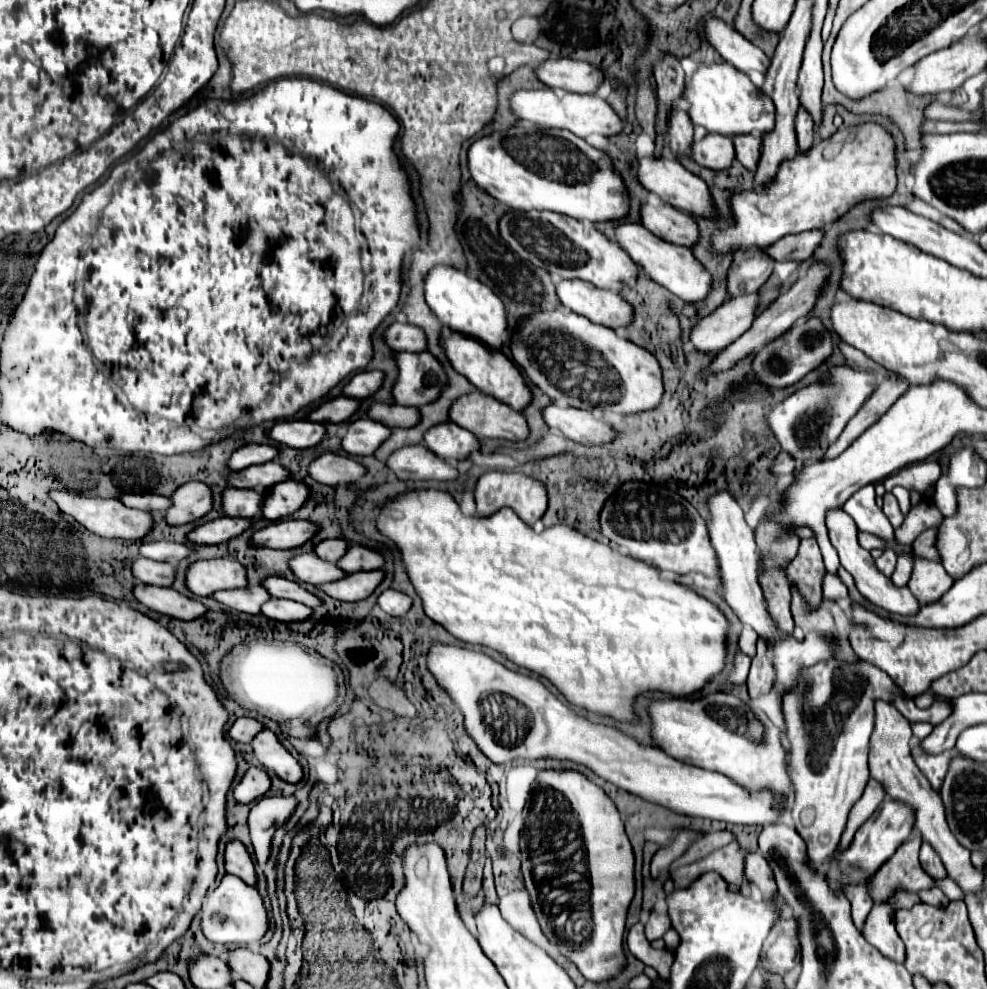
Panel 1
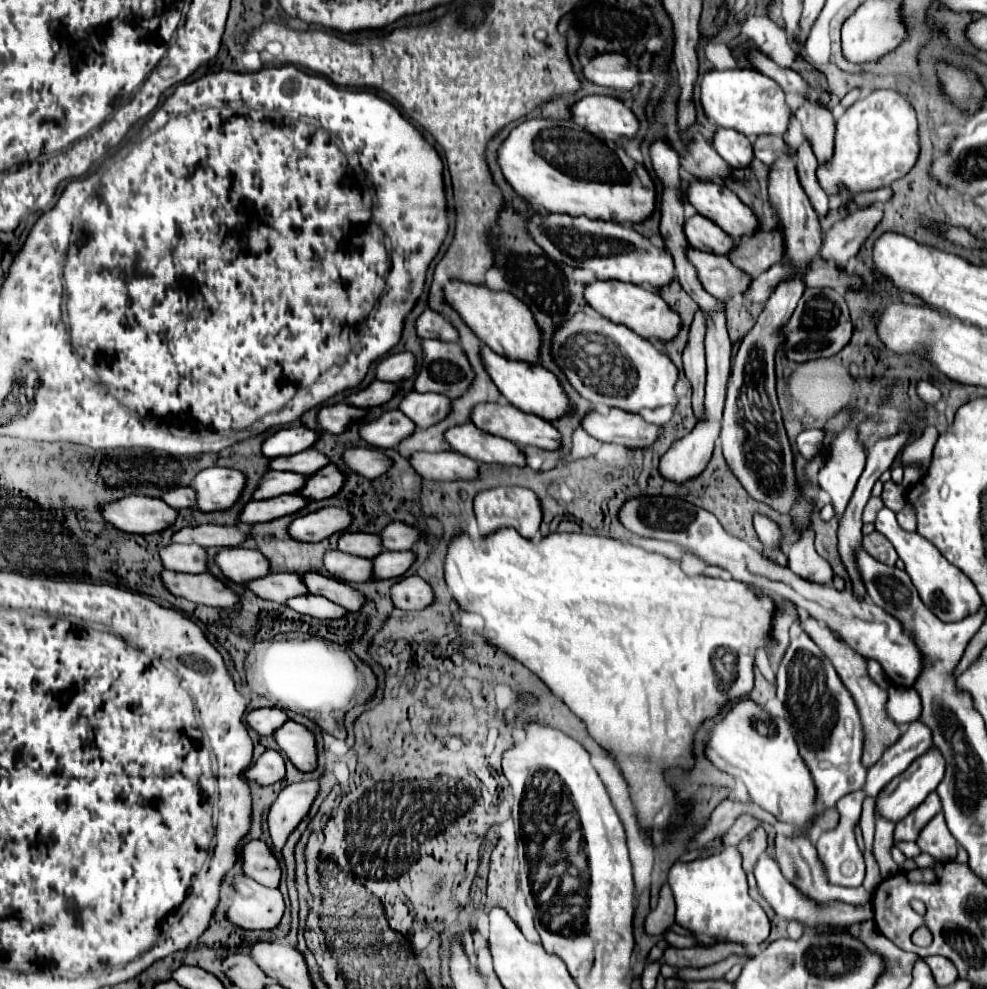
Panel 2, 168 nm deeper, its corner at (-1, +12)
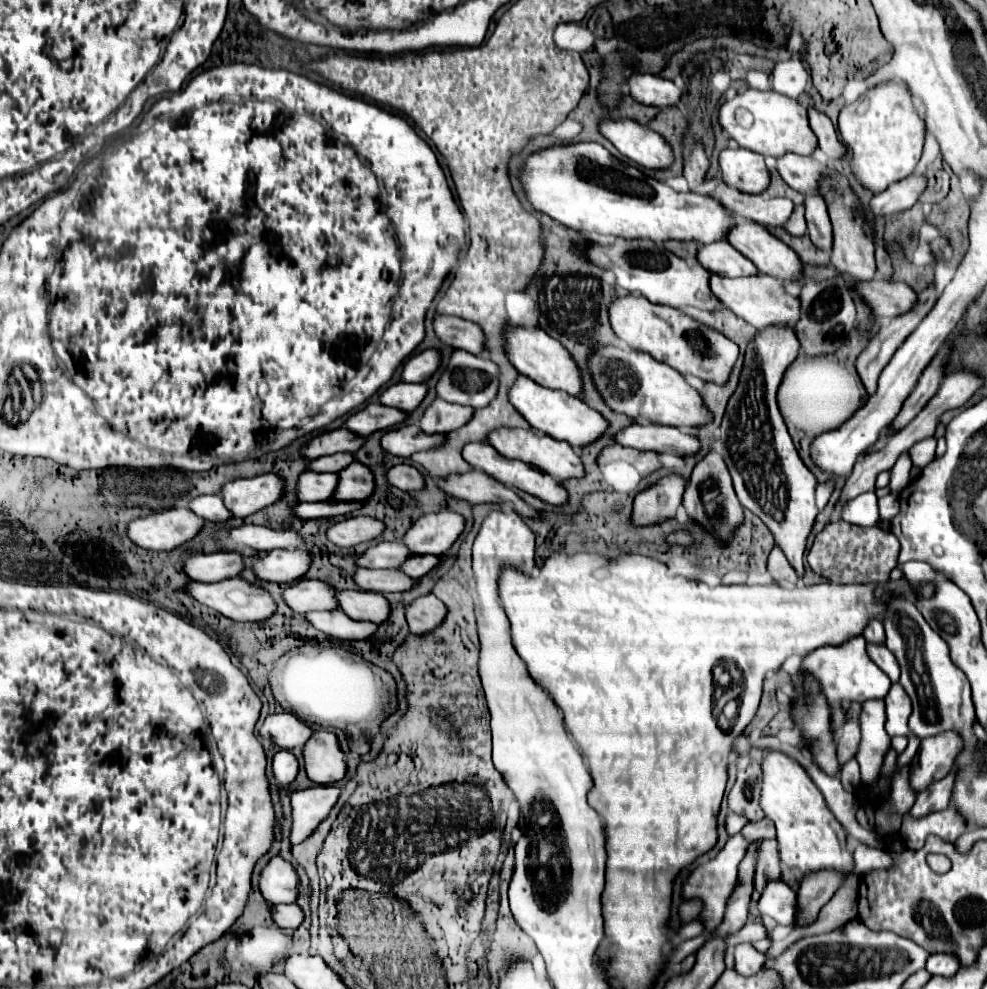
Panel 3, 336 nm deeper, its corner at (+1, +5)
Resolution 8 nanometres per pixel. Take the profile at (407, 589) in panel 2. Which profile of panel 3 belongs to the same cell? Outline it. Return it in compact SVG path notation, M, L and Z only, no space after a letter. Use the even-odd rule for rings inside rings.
M427 594L423 598L417 598L413 604L409 604L405 614L407 614L409 630L415 636L423 636L443 624L447 616L447 606L437 596Z

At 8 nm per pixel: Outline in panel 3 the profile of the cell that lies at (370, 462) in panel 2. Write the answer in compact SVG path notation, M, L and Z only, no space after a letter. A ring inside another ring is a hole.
M399 464L395 468L389 470L387 474L389 484L405 490L405 492L415 492L415 490L423 490L425 488L425 478L423 474L409 464Z

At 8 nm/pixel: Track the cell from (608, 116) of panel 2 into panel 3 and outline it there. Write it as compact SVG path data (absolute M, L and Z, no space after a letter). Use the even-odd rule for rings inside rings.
M611 120L601 122L601 134L611 140L611 144L627 156L631 162L649 168L665 170L673 164L673 150L661 134L633 120Z

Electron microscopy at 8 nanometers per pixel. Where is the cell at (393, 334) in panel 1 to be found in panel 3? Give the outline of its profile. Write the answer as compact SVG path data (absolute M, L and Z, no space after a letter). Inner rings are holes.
M437 316L433 328L441 342L453 348L461 348L471 354L481 354L485 350L485 334L481 326L471 320L463 320L457 316Z

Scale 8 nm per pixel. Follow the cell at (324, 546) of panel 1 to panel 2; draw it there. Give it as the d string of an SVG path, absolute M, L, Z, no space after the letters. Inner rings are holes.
M345 531L345 533L339 537L339 541L337 541L337 549L343 551L343 553L349 553L349 555L373 559L375 555L381 553L379 535L349 533L349 531Z

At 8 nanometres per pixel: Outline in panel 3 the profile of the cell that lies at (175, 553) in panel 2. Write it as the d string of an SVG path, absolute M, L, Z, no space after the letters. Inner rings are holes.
M239 552L191 554L185 562L185 572L195 582L221 582L243 572L243 556Z

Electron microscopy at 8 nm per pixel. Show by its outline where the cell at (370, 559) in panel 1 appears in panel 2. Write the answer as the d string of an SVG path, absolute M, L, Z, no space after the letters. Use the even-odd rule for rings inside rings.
M389 523L381 533L381 547L387 551L409 551L417 541L417 531L403 523Z

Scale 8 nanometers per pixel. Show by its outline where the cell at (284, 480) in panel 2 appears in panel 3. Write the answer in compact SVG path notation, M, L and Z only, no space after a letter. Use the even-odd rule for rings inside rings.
M305 472L305 476L299 478L297 496L301 502L323 502L329 500L337 488L337 474L327 472Z

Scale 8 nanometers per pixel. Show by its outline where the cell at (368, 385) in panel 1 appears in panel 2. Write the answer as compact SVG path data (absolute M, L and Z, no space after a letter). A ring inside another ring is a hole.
M407 351L393 353L377 363L375 379L397 383L397 381L409 379L413 375L413 369L415 369L415 359L411 353L407 353Z

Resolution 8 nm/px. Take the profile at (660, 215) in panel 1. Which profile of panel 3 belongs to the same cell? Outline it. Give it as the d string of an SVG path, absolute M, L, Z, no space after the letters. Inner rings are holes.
M713 242L699 248L699 262L705 270L717 276L757 276L759 270L747 260L739 250L735 250L729 242Z

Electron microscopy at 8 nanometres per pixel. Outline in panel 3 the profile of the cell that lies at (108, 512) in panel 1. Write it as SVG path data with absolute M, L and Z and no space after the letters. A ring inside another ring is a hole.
M173 508L129 522L129 538L147 550L171 552L191 542L205 526L189 508Z

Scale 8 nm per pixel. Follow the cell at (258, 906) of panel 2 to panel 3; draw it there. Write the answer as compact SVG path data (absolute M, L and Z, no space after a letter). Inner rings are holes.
M277 904L273 906L273 918L281 928L299 928L305 914L299 904Z

